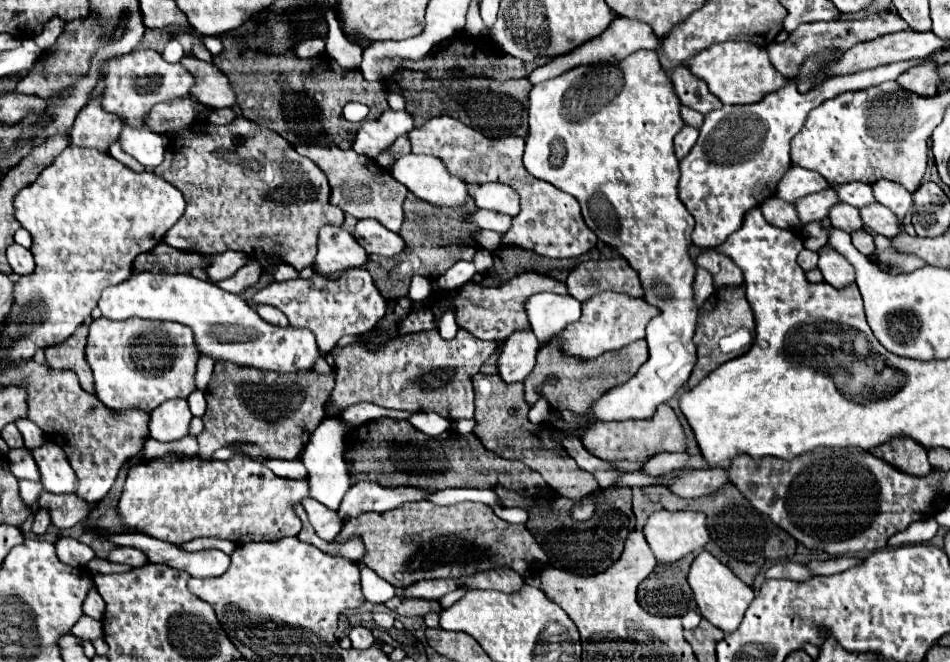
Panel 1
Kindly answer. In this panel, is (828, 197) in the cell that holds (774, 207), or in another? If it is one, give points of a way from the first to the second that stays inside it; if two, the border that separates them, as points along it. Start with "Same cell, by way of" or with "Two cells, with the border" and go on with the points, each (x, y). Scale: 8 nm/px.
Two cells, with the border (795, 204), (802, 225)

